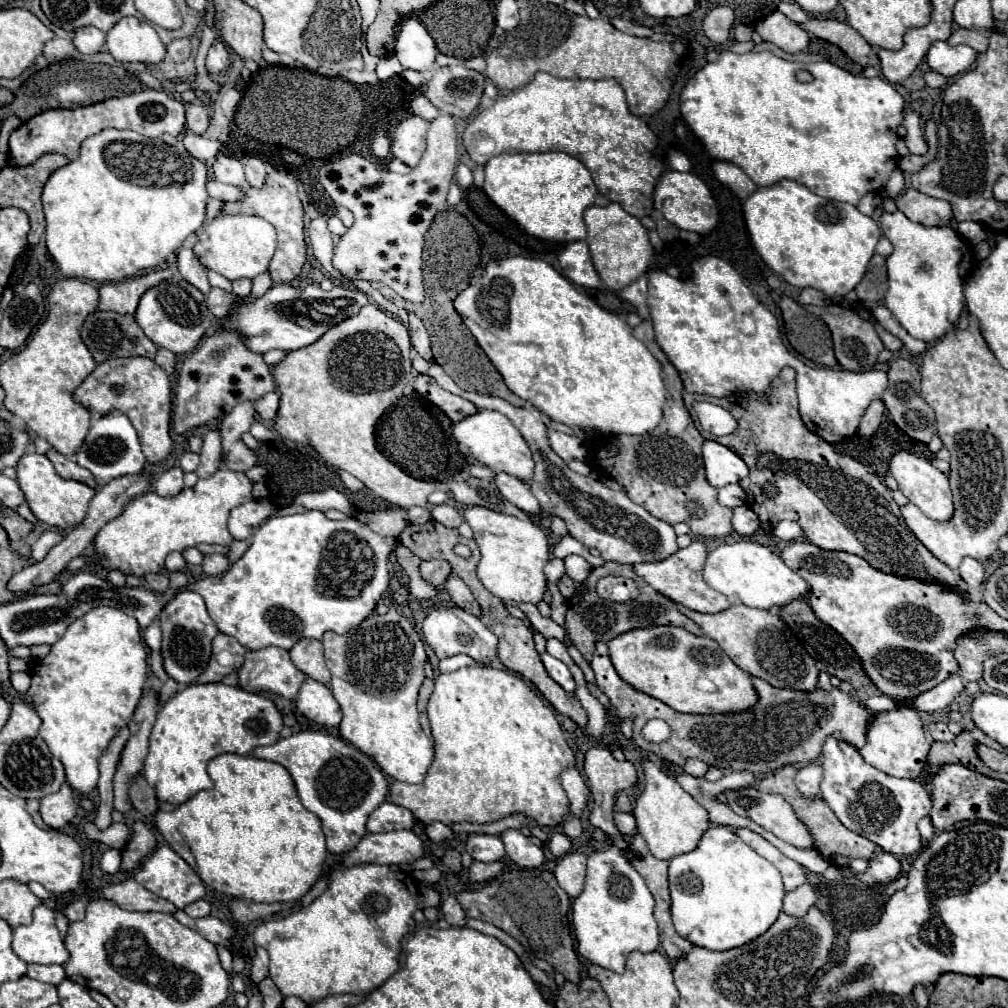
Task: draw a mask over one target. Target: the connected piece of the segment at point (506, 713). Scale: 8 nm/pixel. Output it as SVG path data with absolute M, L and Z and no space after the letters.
M465 666L465 668L459 668L459 670L449 672L449 674L439 674L435 678L435 690L433 690L433 694L429 698L429 704L427 704L427 716L429 716L431 732L433 732L433 740L435 740L435 760L433 760L431 768L427 770L427 776L421 784L393 782L391 792L389 792L389 802L411 810L413 816L417 820L421 820L423 824L429 824L433 820L443 822L447 826L453 824L453 822L463 822L463 820L477 822L477 824L487 824L487 822L503 820L511 814L523 814L523 816L535 820L539 826L553 826L555 828L555 826L565 822L565 816L569 814L569 800L567 800L565 790L561 788L559 774L561 774L563 768L575 764L575 756L573 756L573 750L567 744L567 738L565 738L565 732L563 732L561 724L557 722L557 718L553 714L553 708L541 696L537 696L537 692L533 692L531 686L527 682L523 682L521 676L511 674L507 670L497 670L497 668L491 668L491 666Z

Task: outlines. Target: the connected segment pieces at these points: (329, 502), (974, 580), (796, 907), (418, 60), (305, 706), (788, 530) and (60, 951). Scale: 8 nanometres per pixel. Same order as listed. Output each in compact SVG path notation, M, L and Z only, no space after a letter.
M333 488L329 490L323 490L323 492L307 492L307 494L299 494L293 504L299 504L299 506L305 506L305 508L317 508L321 512L327 512L331 508L335 510L341 510L349 516L355 514L355 508L353 504L347 500L347 496L343 492L337 492Z
M965 558L961 562L961 566L959 566L959 574L965 580L965 584L971 586L971 588L979 588L985 582L983 564L979 560L975 560L975 558Z
M808 883L803 884L797 890L785 894L783 912L795 918L803 918L809 912L809 908L815 904L815 900L817 900L817 894L813 892L813 888Z
M405 20L397 32L395 54L403 68L429 70L435 64L437 48L423 24L417 20Z
M307 678L299 690L297 696L297 710L307 716L309 720L333 728L341 722L343 714L341 714L341 706L335 700L333 692L329 690L329 686Z
M783 520L775 526L773 534L785 542L793 542L793 540L799 540L803 538L803 530L795 524L795 522L789 522L789 520Z
M37 906L33 922L13 930L13 952L27 964L65 964L69 952L55 926L55 912Z

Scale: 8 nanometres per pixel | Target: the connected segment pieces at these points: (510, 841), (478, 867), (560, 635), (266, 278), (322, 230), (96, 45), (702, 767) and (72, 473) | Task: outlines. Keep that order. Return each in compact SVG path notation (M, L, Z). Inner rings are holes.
M507 830L501 834L501 840L505 844L507 856L523 866L523 868L537 868L545 862L545 854L539 846L535 846L527 836L523 836L519 830Z
M473 862L467 870L469 874L469 880L471 882L487 882L491 880L493 876L497 876L499 872L503 870L503 864L501 862L491 862L491 864L483 864L483 862Z
M519 604L519 608L527 614L529 622L533 624L533 628L535 628L537 632L541 632L545 638L557 638L557 640L563 642L565 630L563 630L559 624L555 624L551 618L543 618L543 616L539 614L539 610L537 610L535 604Z
M267 272L255 276L255 278L253 278L253 290L251 290L251 294L249 294L249 300L257 298L257 296L263 296L271 286L273 286L273 280L271 280L271 276L269 276Z
M311 222L309 224L309 230L307 230L307 236L309 236L309 242L311 242L311 248L313 248L313 254L315 254L315 258L323 264L323 268L337 280L337 282L341 282L343 286L347 286L347 288L351 288L351 290L357 290L355 288L355 284L349 280L349 278L345 278L335 266L333 266L333 262L331 262L331 258L333 258L333 240L331 240L331 232L327 230L327 224L325 222Z
M83 26L75 30L73 44L81 54L95 54L105 44L105 34L99 32L95 26Z
M687 760L687 764L683 766L683 772L691 774L691 776L705 776L705 772L709 770L709 764L705 764L703 760Z
M53 448L47 450L47 458L53 462L53 466L55 466L55 470L57 470L57 474L59 474L61 478L79 480L79 482L83 482L83 484L87 484L87 486L91 486L91 488L97 486L97 484L95 484L95 478L91 476L91 472L87 472L85 468L81 468L75 460L71 460L71 458L59 454L59 452L53 450Z

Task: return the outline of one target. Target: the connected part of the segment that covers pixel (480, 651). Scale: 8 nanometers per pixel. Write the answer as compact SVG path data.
M459 606L431 608L423 620L423 640L433 648L437 658L449 658L455 654L467 654L481 664L491 664L497 658L497 636L473 614L467 614Z

